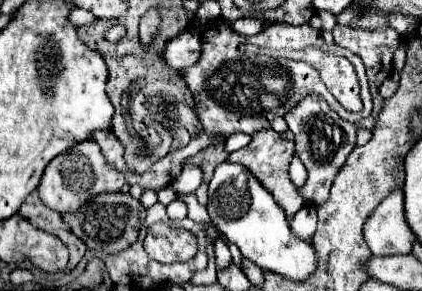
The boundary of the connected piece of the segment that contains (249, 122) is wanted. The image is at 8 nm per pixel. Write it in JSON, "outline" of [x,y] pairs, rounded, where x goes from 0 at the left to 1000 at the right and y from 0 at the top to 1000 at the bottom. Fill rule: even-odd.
{"outline":[[[521,58],[507,79],[498,79],[493,100],[488,100],[488,113],[483,113],[474,216],[460,223],[460,230],[450,230],[450,244],[431,244],[431,265],[445,285],[445,306],[455,313],[455,333],[460,333],[460,354],[464,354],[460,375],[464,375],[469,409],[483,430],[483,457],[469,478],[450,485],[450,498],[441,498],[436,512],[422,512],[422,519],[403,526],[403,595],[398,595],[393,560],[370,560],[341,601],[322,601],[294,560],[294,505],[289,505],[284,485],[261,485],[261,478],[246,478],[237,464],[223,464],[223,478],[237,498],[251,553],[261,567],[270,567],[270,574],[280,574],[280,581],[294,588],[303,636],[322,629],[322,636],[332,636],[341,649],[384,649],[384,643],[393,643],[398,636],[398,601],[403,601],[403,622],[412,622],[427,601],[431,546],[441,546],[450,533],[464,533],[469,519],[479,519],[483,505],[498,498],[498,464],[536,464],[540,471],[540,464],[550,464],[559,450],[602,464],[602,457],[611,457],[621,443],[635,443],[640,423],[654,402],[673,402],[716,333],[725,333],[735,320],[763,326],[777,347],[777,361],[810,409],[820,409],[820,416],[853,423],[863,402],[877,395],[877,381],[882,381],[882,326],[872,313],[872,278],[867,278],[863,223],[858,223],[853,196],[844,196],[834,175],[820,175],[820,168],[791,155],[791,182],[796,189],[825,189],[825,210],[844,237],[844,258],[848,258],[848,278],[853,278],[858,354],[863,354],[858,381],[848,381],[848,388],[820,381],[791,340],[791,326],[763,285],[758,251],[739,223],[716,216],[716,210],[692,210],[692,203],[649,203],[649,196],[635,196],[626,182],[583,189],[583,182],[564,175],[569,148],[578,148],[573,120],[545,107],[545,72],[536,72],[531,58]]]}

